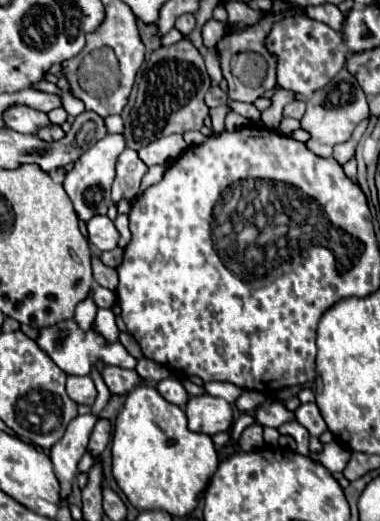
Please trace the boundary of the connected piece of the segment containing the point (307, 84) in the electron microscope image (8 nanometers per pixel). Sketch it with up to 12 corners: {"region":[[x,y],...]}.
{"region":[[308,16],[276,22],[278,84],[304,96],[346,62],[340,32]]}

